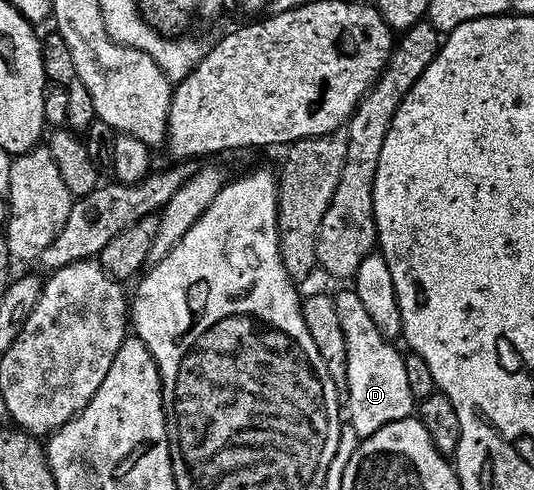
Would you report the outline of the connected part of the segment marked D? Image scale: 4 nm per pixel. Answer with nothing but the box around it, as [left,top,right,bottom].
[336,288,416,439]

